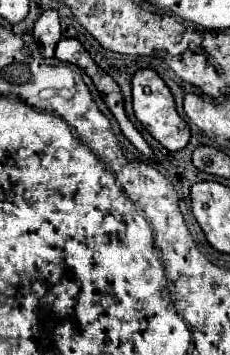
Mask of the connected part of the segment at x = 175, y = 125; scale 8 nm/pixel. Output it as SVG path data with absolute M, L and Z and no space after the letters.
M143 68L137 70L133 76L133 112L135 118L143 124L143 128L167 150L171 152L179 152L189 144L191 138L191 130L187 126L187 122L177 114L175 110L175 100L171 90L165 86L165 82L157 76L155 70L151 68Z

